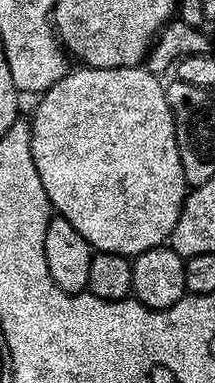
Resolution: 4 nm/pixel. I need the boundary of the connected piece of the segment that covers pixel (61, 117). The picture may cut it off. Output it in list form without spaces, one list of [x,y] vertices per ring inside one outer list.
[[[143,67],[129,69],[76,68],[72,68],[52,89],[48,89],[38,98],[39,106],[35,109],[35,117],[30,118],[33,163],[37,163],[37,175],[41,175],[41,183],[49,195],[52,210],[58,216],[69,219],[69,223],[73,223],[73,227],[77,227],[77,231],[81,231],[81,235],[85,235],[92,250],[100,253],[116,253],[122,257],[134,259],[141,251],[149,251],[153,247],[164,244],[170,238],[173,227],[181,215],[183,200],[187,198],[189,192],[189,186],[181,167],[181,155],[177,151],[175,124],[173,115],[169,111],[165,85],[156,74],[148,73]]]

